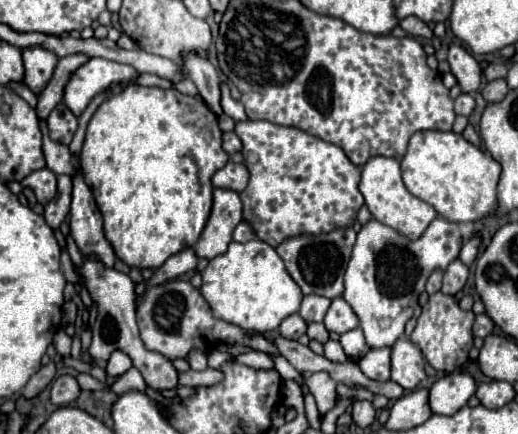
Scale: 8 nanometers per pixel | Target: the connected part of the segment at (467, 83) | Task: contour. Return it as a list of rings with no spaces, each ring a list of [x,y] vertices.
[[[450,45],[448,63],[450,63],[450,69],[456,75],[458,85],[462,87],[464,93],[474,93],[480,87],[482,69],[480,69],[478,61],[464,47]]]

